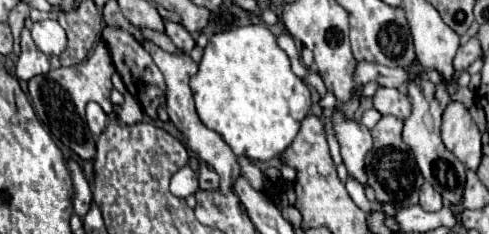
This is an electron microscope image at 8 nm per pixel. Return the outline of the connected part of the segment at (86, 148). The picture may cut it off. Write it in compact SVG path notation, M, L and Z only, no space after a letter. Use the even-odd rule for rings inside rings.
M103 42L95 48L95 52L89 56L89 60L75 64L75 66L61 66L47 74L39 74L29 80L29 96L31 104L39 116L39 120L49 128L49 132L61 140L65 146L69 146L79 158L93 160L95 158L95 136L91 130L87 130L85 124L85 106L87 102L95 100L97 104L109 114L113 112L111 104L111 74L115 66L111 66L111 56L107 54L107 46ZM103 96L103 98L101 98Z

